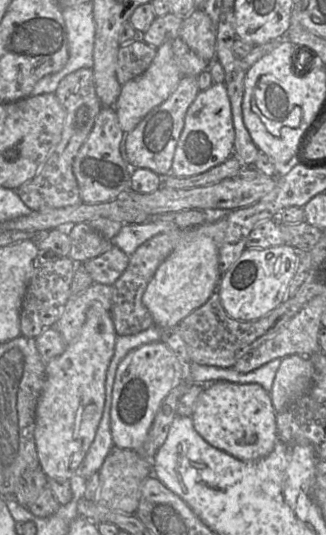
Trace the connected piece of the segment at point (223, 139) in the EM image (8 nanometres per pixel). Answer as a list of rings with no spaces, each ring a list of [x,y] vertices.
[[[215,83],[206,90],[200,90],[186,112],[184,128],[174,153],[171,174],[176,177],[190,177],[223,163],[233,155],[234,138],[231,103],[225,83]]]

